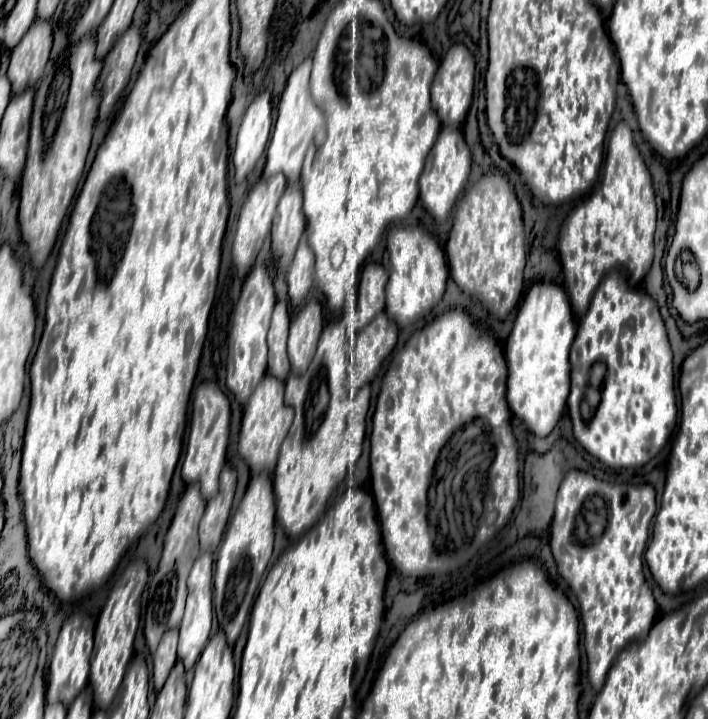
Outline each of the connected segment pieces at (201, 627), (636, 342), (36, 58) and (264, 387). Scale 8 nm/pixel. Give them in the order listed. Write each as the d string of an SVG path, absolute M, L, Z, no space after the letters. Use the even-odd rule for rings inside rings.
M204 553L196 559L190 575L188 575L188 597L186 597L186 613L180 625L180 643L178 643L178 659L184 663L186 669L192 669L194 663L198 661L198 657L202 655L208 639L210 639L210 631L212 631L212 621L214 621L214 585L212 585L212 577L214 577L214 555L212 553Z
M608 273L602 281L602 287L594 293L588 313L580 319L576 341L570 353L570 365L572 365L572 375L570 375L572 391L568 397L568 413L574 425L574 437L578 439L578 443L598 461L614 469L644 467L648 461L652 461L670 441L678 419L672 349L670 349L666 327L660 317L656 301L650 295L630 289L622 275ZM600 361L606 363L606 377L602 381L602 391L600 391L602 399L594 417L590 421L584 421L580 413L580 405L590 385L590 369Z
M36 19L32 29L24 35L20 45L12 49L8 79L12 83L12 95L32 87L44 73L52 47L52 25L50 21Z
M266 375L262 383L256 387L252 393L244 417L242 417L242 431L240 431L240 443L238 443L238 453L242 459L250 465L252 473L268 473L272 475L276 469L276 457L280 453L280 445L292 425L292 411L286 409L284 405L284 383Z

